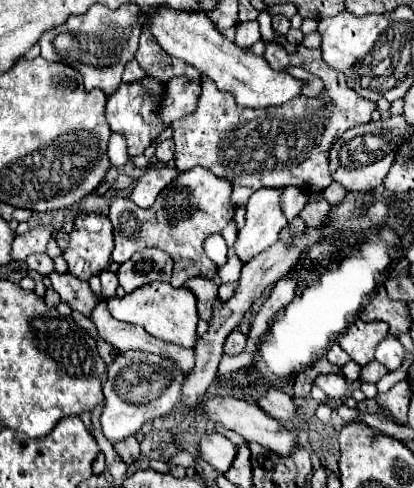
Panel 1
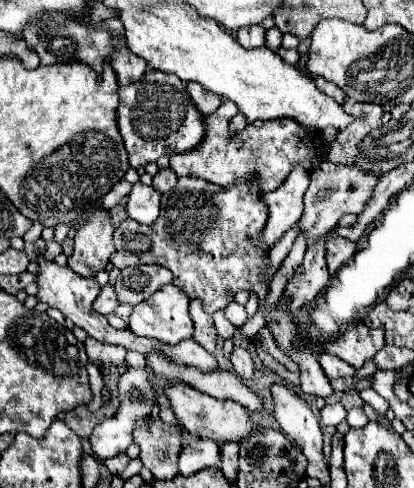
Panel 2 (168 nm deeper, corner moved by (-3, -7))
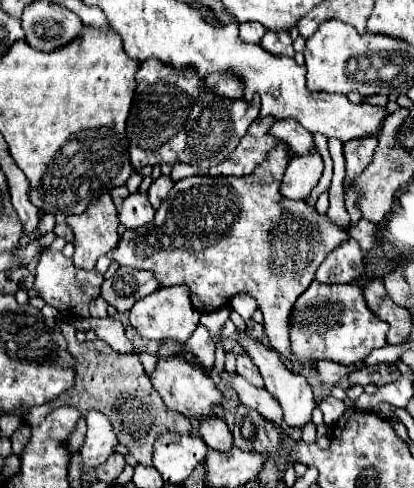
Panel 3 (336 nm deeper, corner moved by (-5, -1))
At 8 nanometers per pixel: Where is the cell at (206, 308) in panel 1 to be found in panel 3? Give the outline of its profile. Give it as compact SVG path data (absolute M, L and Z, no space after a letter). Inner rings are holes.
M197 324L197 330L193 332L193 336L185 342L185 348L189 352L193 352L197 356L197 360L209 368L213 366L213 360L215 360L215 342L209 334L209 330L203 326L203 324Z

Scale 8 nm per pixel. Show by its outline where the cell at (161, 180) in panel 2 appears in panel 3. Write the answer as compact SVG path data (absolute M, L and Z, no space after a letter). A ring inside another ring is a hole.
M161 174L161 176L151 184L151 188L149 188L149 202L157 208L171 188L173 188L173 180L169 180L169 176Z

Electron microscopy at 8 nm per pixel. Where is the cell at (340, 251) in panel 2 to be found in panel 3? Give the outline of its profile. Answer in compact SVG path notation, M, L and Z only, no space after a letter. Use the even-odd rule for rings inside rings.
M349 238L325 258L317 270L317 280L321 284L349 284L363 270L363 258L365 254L359 244Z

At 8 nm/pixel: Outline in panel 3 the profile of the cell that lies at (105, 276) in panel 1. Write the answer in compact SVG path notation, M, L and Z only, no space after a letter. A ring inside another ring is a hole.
M97 296L97 298L91 302L89 312L91 312L93 318L103 318L103 316L107 316L107 306L109 306L109 304L105 304L105 298Z

